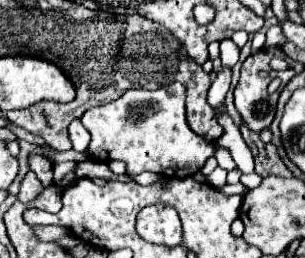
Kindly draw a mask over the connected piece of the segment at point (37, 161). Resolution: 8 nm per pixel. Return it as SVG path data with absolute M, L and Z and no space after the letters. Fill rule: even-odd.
M31 156L29 164L31 164L31 170L37 174L37 178L41 180L41 184L49 188L53 184L53 166L43 156Z

